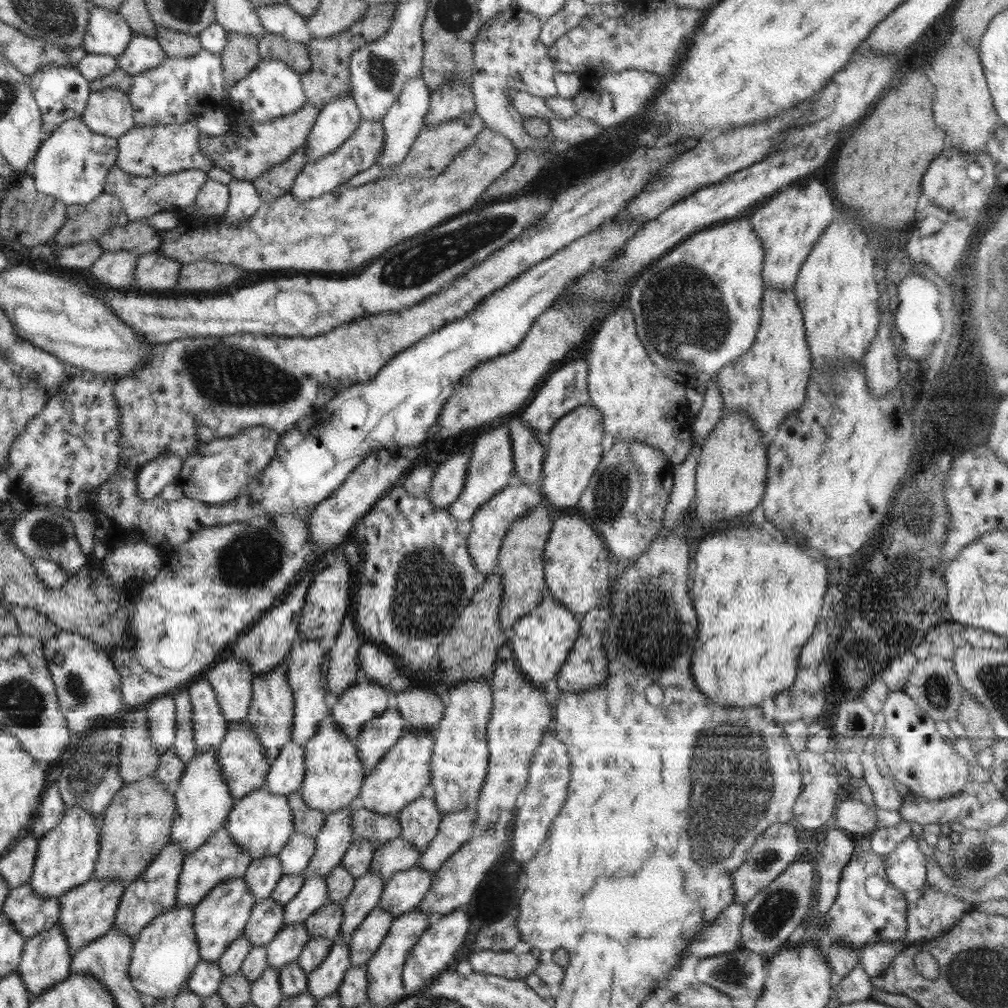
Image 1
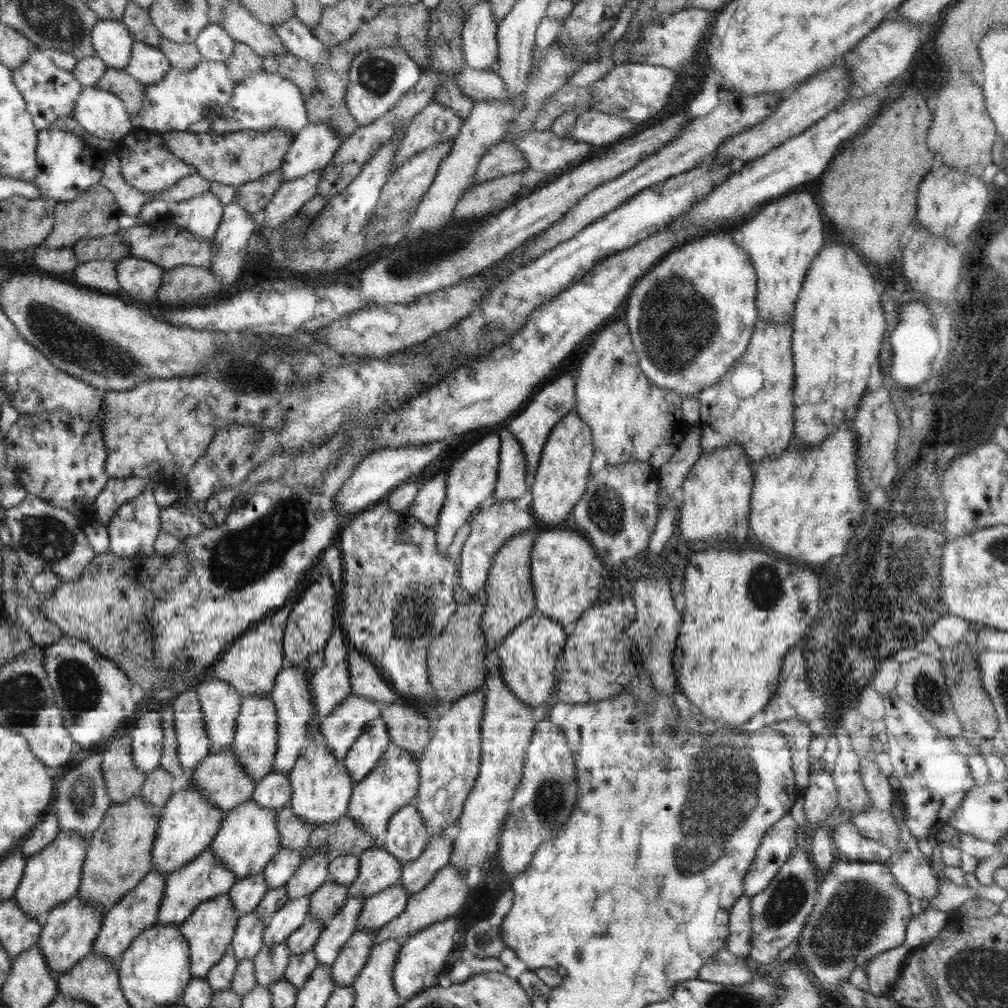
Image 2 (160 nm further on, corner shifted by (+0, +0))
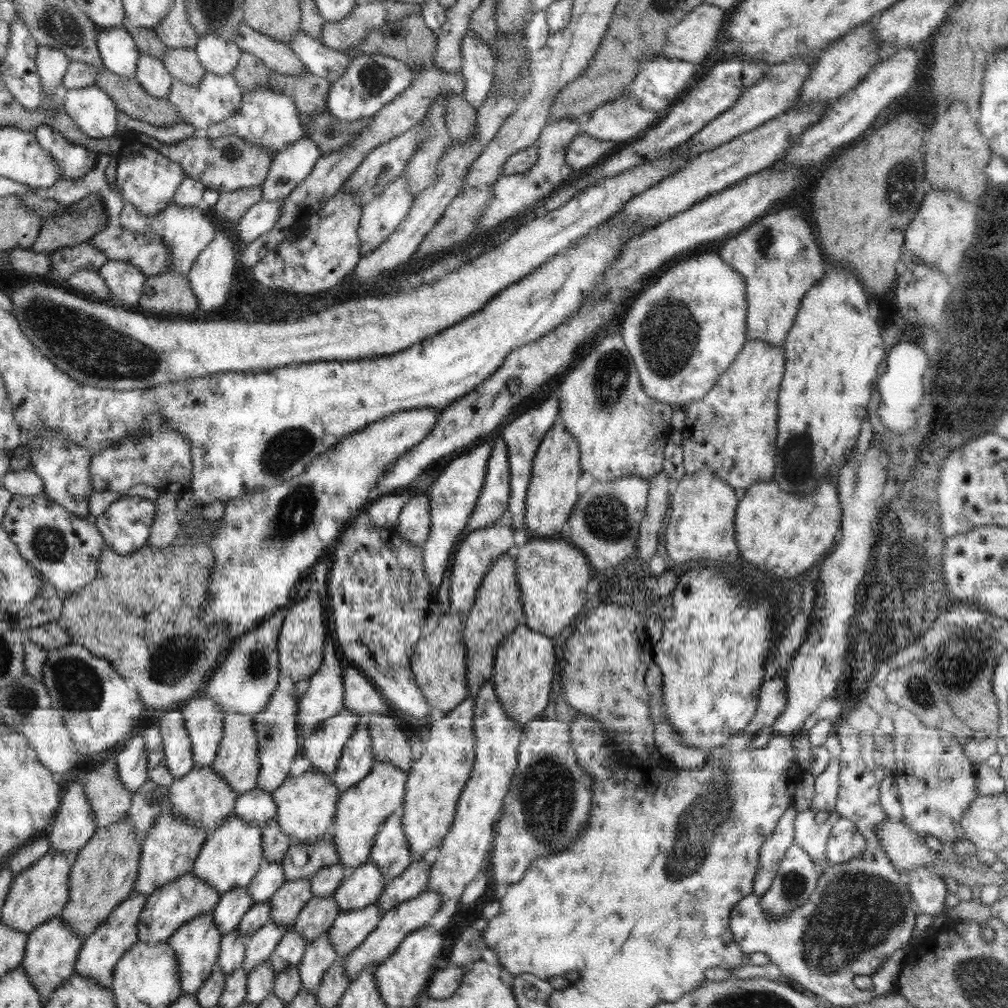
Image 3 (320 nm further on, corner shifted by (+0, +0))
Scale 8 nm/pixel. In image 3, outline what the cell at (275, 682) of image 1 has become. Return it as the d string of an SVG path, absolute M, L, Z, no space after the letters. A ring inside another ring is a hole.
M234 712L228 713L224 718L224 734L211 767L216 774L225 778L232 791L238 793L238 795L253 790L258 784L258 773L261 767L258 753L258 741L254 731L254 716L248 717Z

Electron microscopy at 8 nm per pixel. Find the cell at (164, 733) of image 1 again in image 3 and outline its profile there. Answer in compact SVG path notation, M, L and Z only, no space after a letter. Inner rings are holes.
M138 730L126 740L124 749L117 755L117 773L124 789L134 794L149 779L147 772L146 747Z

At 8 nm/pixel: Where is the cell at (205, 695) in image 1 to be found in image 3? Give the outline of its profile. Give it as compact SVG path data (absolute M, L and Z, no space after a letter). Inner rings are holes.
M183 707L160 713L159 724L166 766L175 779L182 778L194 768L191 740L184 727Z

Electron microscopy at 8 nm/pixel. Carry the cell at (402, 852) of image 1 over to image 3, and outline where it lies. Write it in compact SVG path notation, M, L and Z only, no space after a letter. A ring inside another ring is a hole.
M368 860L350 873L349 877L341 880L341 884L332 894L340 912L377 904L388 883L377 864Z

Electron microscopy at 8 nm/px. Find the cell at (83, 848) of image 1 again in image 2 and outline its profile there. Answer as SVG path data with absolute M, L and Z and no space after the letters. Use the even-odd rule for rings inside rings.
M61 831L44 850L26 858L22 880L13 896L26 915L43 919L54 907L77 894L87 846L88 840L82 835Z

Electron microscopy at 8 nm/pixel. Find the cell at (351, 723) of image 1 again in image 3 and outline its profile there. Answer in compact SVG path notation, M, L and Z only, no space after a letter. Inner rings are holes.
M344 706L338 715L326 719L315 732L301 737L300 754L308 757L312 764L311 768L317 768L332 780L332 774L336 770L338 759L341 757L342 750L344 750L346 742L349 741L350 735L355 732L358 720L365 720L365 718L350 713Z

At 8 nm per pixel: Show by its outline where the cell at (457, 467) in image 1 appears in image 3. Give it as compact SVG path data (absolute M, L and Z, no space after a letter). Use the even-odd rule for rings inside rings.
M429 495L409 498L402 507L396 526L397 533L416 546L424 546L430 534L430 501Z

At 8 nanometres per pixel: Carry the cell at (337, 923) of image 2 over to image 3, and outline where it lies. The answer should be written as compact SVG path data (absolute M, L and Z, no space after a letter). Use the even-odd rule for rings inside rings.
M328 932L309 942L302 960L297 966L301 978L301 988L315 990L321 983L324 973L338 957L339 954L328 939Z

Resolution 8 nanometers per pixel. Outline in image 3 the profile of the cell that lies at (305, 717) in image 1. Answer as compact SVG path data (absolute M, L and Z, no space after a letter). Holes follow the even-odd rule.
M277 688L270 697L269 703L260 713L254 715L254 731L258 741L258 760L260 761L260 772L258 773L258 789L273 793L277 790L288 776L290 776L290 765L297 755L300 755L301 736L298 734L298 697L293 693L284 693Z

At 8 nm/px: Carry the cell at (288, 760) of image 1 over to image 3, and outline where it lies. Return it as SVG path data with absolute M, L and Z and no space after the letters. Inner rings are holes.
M256 786L253 790L238 796L233 814L250 826L264 828L274 820L276 811L277 806L272 799L272 793L266 793Z

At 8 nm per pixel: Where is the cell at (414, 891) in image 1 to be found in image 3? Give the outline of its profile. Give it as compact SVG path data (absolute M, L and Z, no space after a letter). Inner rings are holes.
M377 904L340 912L328 931L328 939L334 950L339 955L352 952L377 928L383 914L383 910Z

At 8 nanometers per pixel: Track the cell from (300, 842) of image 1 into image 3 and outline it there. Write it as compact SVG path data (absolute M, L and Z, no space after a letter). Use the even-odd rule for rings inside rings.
M262 859L258 872L247 886L255 904L266 902L286 882L281 862Z

